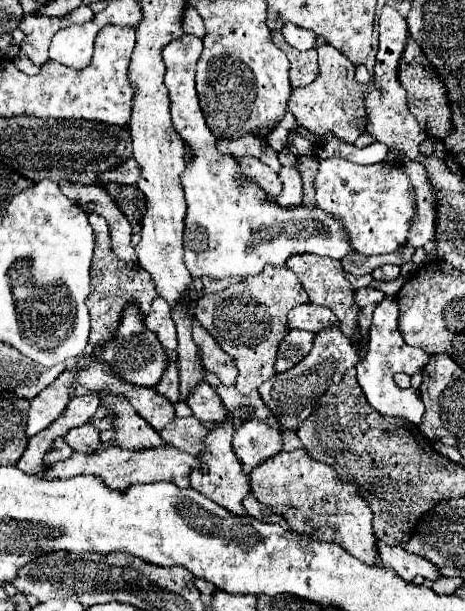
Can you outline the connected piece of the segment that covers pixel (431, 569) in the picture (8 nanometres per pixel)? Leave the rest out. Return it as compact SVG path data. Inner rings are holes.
M378 540L376 550L378 550L380 564L396 570L400 576L404 576L404 580L414 580L414 576L422 576L426 580L440 578L436 566L432 562L428 562L426 558L420 558L416 554L410 554L404 548L388 546L388 544Z

